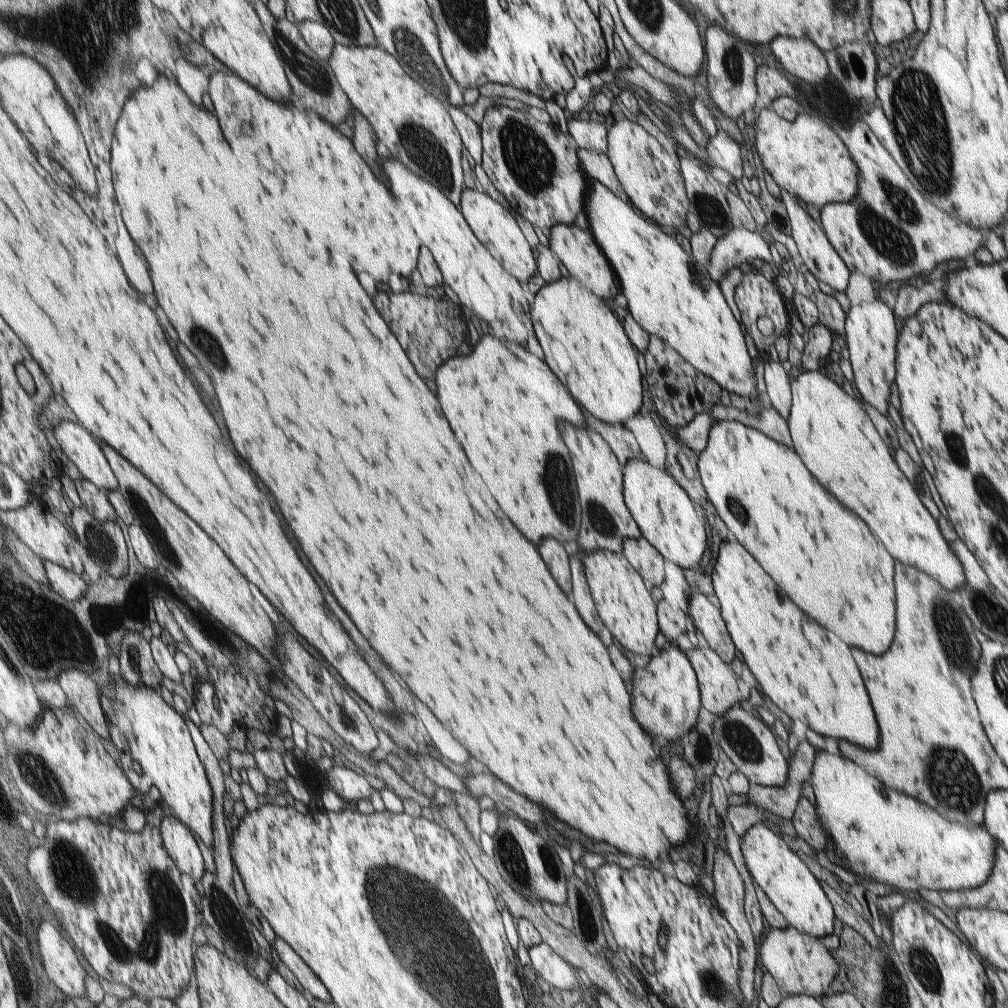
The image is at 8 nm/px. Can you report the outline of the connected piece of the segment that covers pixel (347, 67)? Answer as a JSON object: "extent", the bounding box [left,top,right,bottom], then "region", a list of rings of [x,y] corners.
{"extent":[331,43,464,208],"region":[[[338,43],[331,64],[352,107],[368,118],[390,154],[414,174],[440,189],[460,208],[464,194],[460,166],[461,137],[448,110],[440,100],[426,92],[422,84],[404,72],[400,66],[402,61],[379,46],[346,47]]]}

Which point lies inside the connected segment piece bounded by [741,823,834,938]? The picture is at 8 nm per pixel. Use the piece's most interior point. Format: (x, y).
(790, 885)

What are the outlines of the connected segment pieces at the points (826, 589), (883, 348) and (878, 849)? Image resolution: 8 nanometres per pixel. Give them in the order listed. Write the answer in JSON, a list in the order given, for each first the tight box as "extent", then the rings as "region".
[{"extent":[697,420,894,654],"region":[[[720,420],[710,430],[706,449],[698,454],[697,468],[709,502],[714,504],[720,519],[740,544],[746,544],[746,548],[770,568],[769,576],[774,576],[774,580],[798,600],[798,608],[806,608],[810,618],[838,632],[842,640],[850,640],[856,648],[874,654],[884,654],[888,650],[894,638],[894,558],[872,536],[860,516],[842,506],[820,486],[792,447],[775,442],[740,422]]]},{"extent":[845,298,896,416],"region":[[[877,298],[872,303],[861,303],[858,306],[851,306],[852,310],[870,310],[870,312],[846,312],[845,313],[845,334],[848,346],[849,362],[853,369],[853,378],[856,388],[866,400],[868,405],[874,406],[876,411],[888,416],[888,394],[890,384],[894,382],[894,356],[896,350],[896,318],[892,308]]]},{"extent":[810,750,997,892],"region":[[[824,750],[818,751],[818,756],[815,758],[813,768],[811,771],[810,783],[814,789],[816,795],[816,816],[818,816],[819,827],[822,831],[824,838],[830,837],[833,841],[835,851],[848,862],[847,870],[853,873],[860,874],[872,878],[876,881],[883,882],[884,884],[890,884],[900,889],[913,890],[918,892],[919,888],[930,888],[933,890],[946,892],[946,891],[962,891],[963,889],[972,889],[981,886],[990,874],[993,872],[995,864],[995,851],[997,850],[997,840],[988,832],[984,824],[976,826],[976,824],[970,824],[967,826],[966,823],[960,821],[950,821],[946,817],[942,817],[936,810],[932,810],[928,804],[924,802],[918,802],[916,798],[912,796],[902,796],[900,792],[894,792],[894,790],[888,790],[886,792],[886,786],[882,780],[876,780],[874,776],[870,776],[868,771],[860,766],[859,762],[852,762],[844,756],[834,756],[830,752]]]}]

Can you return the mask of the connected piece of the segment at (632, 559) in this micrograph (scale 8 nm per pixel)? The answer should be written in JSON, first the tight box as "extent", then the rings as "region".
{"extent":[623,536,665,588],"region":[[[642,536],[638,539],[626,540],[623,548],[623,556],[634,569],[646,576],[646,585],[649,588],[660,587],[665,578],[665,559],[656,548]]]}

